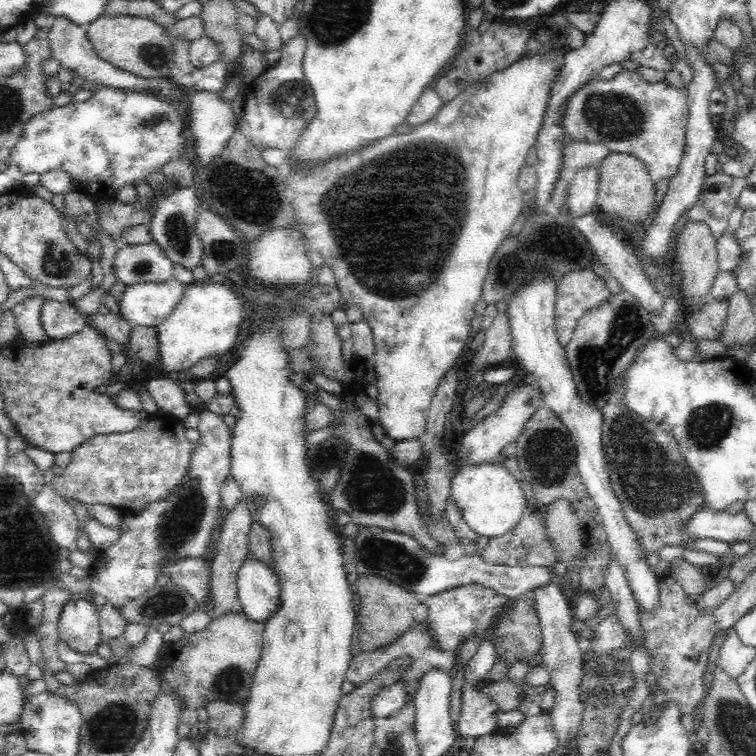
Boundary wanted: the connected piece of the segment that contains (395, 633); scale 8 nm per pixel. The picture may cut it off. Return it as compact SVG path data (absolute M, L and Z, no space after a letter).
M358 576L354 596L357 602L356 632L366 652L392 644L396 638L410 630L410 626L415 624L417 614L420 613L420 597L380 576Z

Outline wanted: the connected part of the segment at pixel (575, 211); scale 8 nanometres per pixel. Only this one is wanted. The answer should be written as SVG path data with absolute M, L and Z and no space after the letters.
M600 164L582 167L575 171L567 196L568 213L571 217L579 217L596 211L597 191L599 188Z

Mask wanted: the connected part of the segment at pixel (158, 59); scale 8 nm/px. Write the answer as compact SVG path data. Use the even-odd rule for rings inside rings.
M100 15L89 23L87 38L98 58L142 78L164 79L174 66L172 38L165 27L148 18L128 15Z

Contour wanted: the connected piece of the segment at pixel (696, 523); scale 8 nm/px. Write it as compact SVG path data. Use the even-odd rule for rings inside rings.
M706 507L698 508L692 519L687 523L685 532L696 539L712 539L718 542L748 542L752 538L755 524L744 511L730 514L726 511L715 511Z

